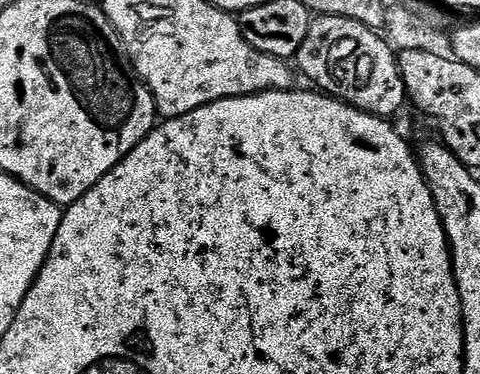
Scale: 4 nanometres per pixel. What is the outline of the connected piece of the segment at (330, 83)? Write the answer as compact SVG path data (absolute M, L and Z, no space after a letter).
M317 17L309 26L303 47L299 47L295 65L314 81L312 84L320 92L376 117L396 118L401 104L406 104L397 53L378 30L363 27L363 23L342 17Z

